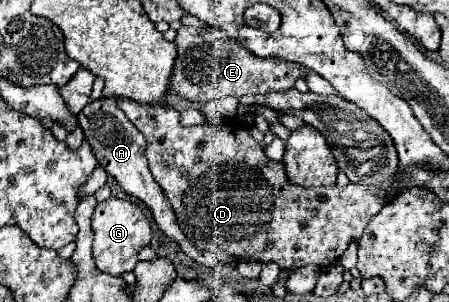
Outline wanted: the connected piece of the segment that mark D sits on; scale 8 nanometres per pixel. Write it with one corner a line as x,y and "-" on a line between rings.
118,98
120,110
128,116
128,120
144,134
146,138
146,158
150,162
150,170
164,196
174,208
180,230
188,240
200,250
216,250
220,246
226,254
236,260
260,260
260,262
276,262
284,270
294,270
304,264
328,266
336,262
350,242
358,240
364,234
364,228
380,212
380,208
390,202
394,196
386,196
382,192
368,192
364,184
348,186
320,186
320,188
304,188
300,184
292,184
288,174
284,172
282,162
272,162
260,142
254,140
250,128
244,124
228,126
182,126
180,112
174,108
146,106
128,98

